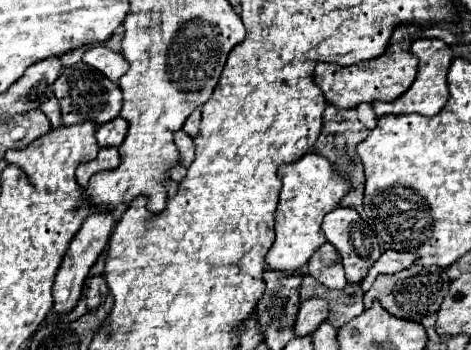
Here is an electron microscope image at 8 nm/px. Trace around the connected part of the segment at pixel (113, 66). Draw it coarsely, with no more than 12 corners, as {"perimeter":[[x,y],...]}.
{"perimeter":[[100,44],[90,46],[82,60],[118,82],[130,64],[122,54]]}

